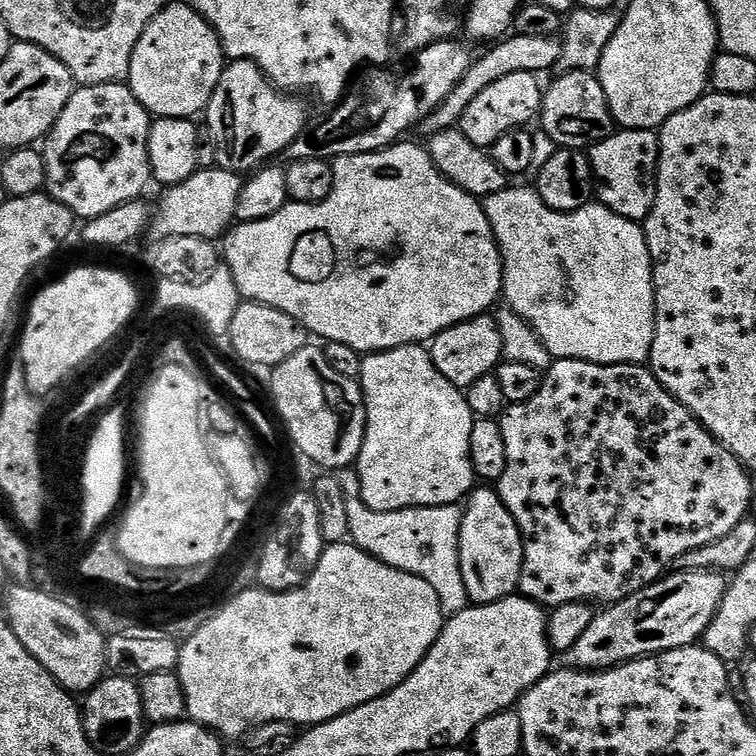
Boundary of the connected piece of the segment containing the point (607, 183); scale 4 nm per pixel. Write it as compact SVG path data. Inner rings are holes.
M651 128L617 130L610 138L592 145L586 155L592 167L594 196L599 203L622 214L622 218L647 220L656 197L656 163L660 157L660 137Z

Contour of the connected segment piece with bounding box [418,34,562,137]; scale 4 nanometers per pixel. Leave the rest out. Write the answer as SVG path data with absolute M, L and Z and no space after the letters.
M512 34L499 42L493 43L492 48L484 57L473 61L466 74L456 86L453 92L442 101L435 110L418 125L419 131L424 131L425 137L433 136L436 132L441 132L447 128L454 128L459 125L462 114L466 114L466 106L486 90L486 86L494 86L494 82L499 82L501 78L507 78L510 74L522 74L523 72L535 72L545 74L552 72L556 63L560 61L562 44L556 36L530 36L527 34Z

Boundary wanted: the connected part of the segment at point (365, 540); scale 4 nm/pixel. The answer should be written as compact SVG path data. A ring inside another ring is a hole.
M341 471L338 479L346 494L346 514L350 518L348 535L351 543L391 568L430 582L430 586L434 586L434 594L438 594L438 602L445 617L458 614L463 608L469 607L466 582L462 582L460 569L460 523L464 513L457 505L443 504L433 508L375 512L360 497L360 477L355 471Z

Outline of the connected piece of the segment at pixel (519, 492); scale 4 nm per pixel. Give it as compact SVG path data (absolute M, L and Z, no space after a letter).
M556 360L543 373L538 394L530 402L508 404L499 422L502 438L506 438L506 470L498 482L498 491L506 510L510 510L518 526L524 547L518 592L535 604L549 609L581 602L591 602L596 606L614 605L619 600L630 598L635 592L641 592L646 586L655 584L673 567L671 564L675 560L683 561L689 553L726 537L749 515L753 477L748 469L696 421L686 406L677 402L656 381L656 376L647 367L638 364L591 364L581 360Z

